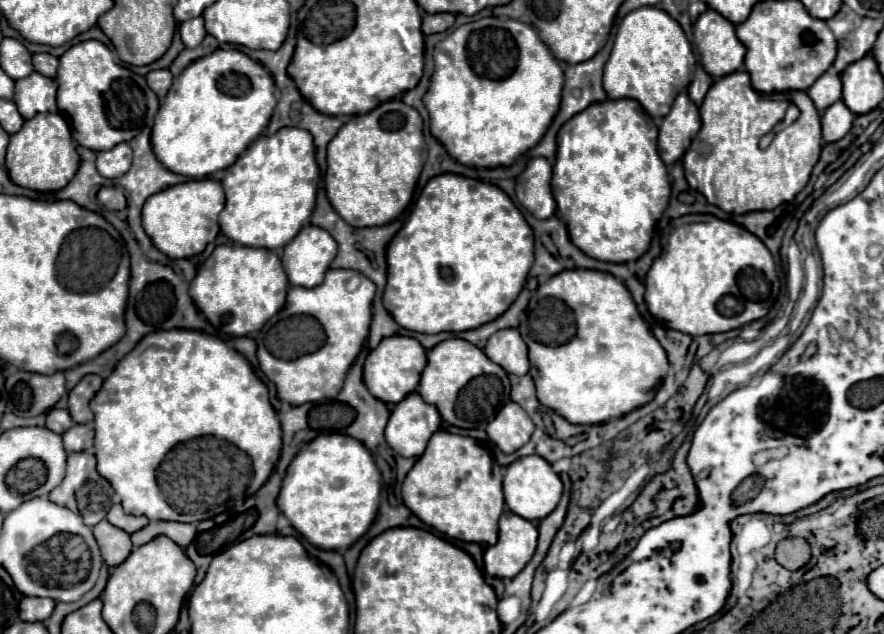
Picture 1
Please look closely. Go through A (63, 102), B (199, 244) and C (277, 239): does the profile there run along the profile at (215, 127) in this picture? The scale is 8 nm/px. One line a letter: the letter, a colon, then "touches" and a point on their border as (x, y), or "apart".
A: touches (156, 113)
B: touches (199, 179)
C: touches (245, 150)

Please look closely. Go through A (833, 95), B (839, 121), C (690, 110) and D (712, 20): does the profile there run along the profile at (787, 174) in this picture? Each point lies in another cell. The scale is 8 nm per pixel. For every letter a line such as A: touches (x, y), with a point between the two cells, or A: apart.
A: touches (813, 102)
B: touches (821, 129)
C: touches (696, 133)
D: touches (728, 74)

